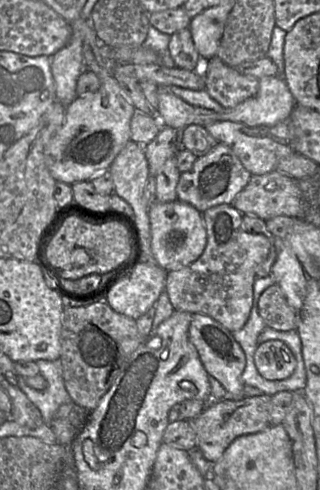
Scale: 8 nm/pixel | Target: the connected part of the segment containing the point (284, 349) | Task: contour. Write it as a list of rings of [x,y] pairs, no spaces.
[[[268,340],[259,344],[254,360],[259,374],[271,381],[289,378],[297,364],[291,350],[279,340]]]

